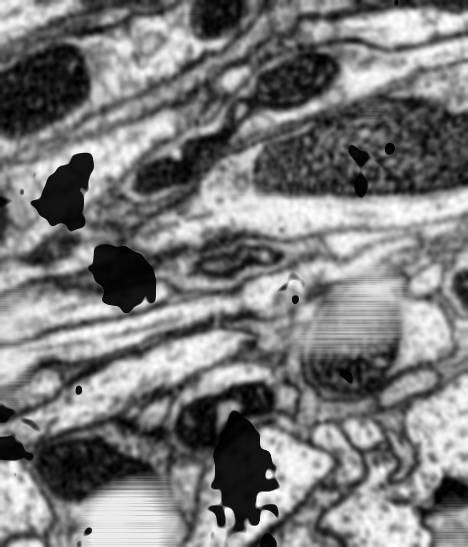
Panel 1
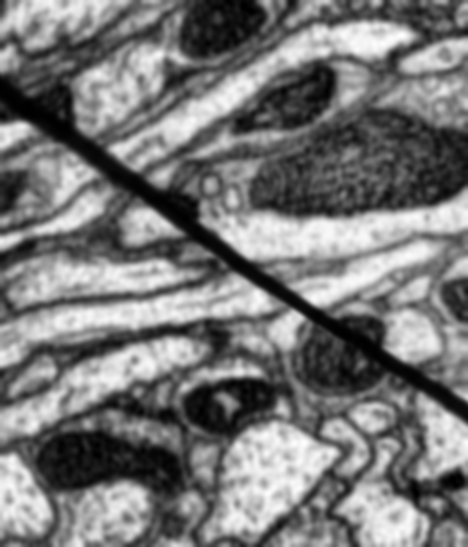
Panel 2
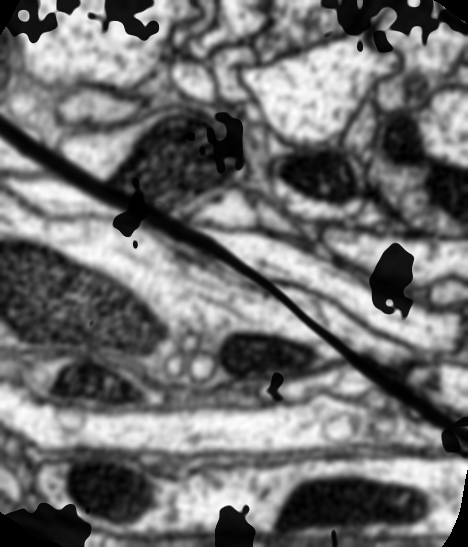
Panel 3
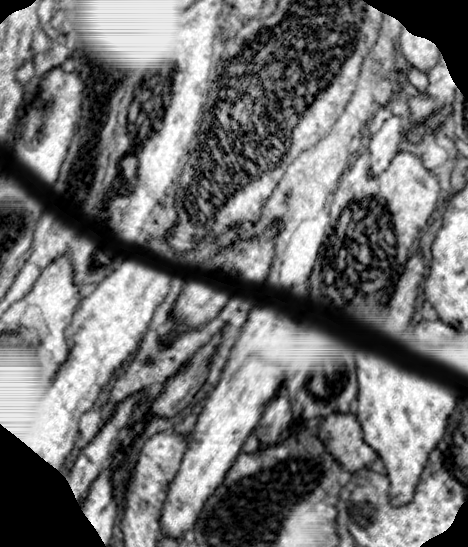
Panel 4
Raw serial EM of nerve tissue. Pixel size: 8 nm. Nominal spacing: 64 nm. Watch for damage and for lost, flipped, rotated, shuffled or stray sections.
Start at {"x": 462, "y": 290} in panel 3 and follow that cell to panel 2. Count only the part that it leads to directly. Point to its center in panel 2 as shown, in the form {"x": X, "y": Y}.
{"x": 44, "y": 370}

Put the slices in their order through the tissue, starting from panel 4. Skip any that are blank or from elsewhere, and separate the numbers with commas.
4, 1, 2, 3

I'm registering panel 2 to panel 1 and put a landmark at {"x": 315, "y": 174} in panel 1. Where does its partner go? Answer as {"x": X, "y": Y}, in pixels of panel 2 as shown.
{"x": 311, "y": 200}

